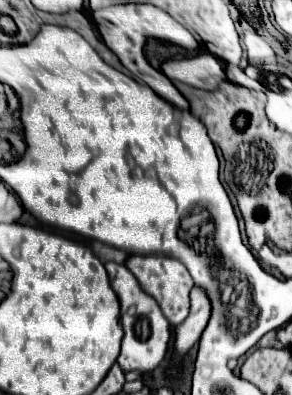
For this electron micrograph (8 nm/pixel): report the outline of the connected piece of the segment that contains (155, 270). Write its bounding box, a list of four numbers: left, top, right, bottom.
[124,255,194,327]

